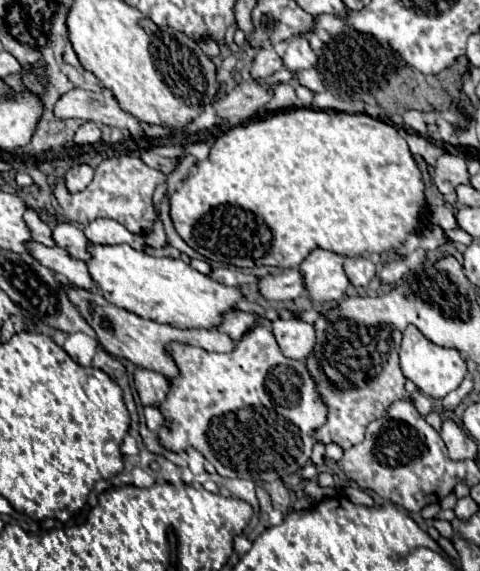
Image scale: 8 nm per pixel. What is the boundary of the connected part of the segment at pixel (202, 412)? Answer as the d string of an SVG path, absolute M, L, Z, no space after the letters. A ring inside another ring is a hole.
M258 324L230 354L206 352L186 344L170 344L180 376L172 380L160 412L166 420L158 440L164 448L182 452L194 446L224 478L268 480L268 472L292 476L310 460L318 426L326 422L326 404L318 398L306 362L286 358L272 332ZM222 466L234 472L222 472Z

